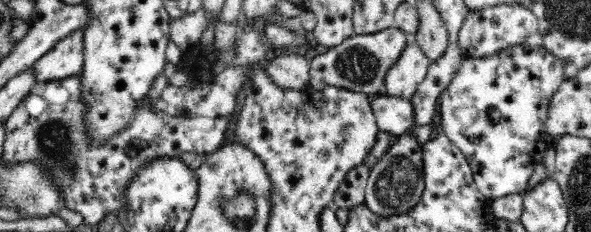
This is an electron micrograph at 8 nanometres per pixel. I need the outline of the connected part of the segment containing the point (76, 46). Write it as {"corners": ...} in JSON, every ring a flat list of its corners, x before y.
{"corners":[[83,31,71,33,38,59,33,66,35,79,59,81,79,76,83,67]]}

